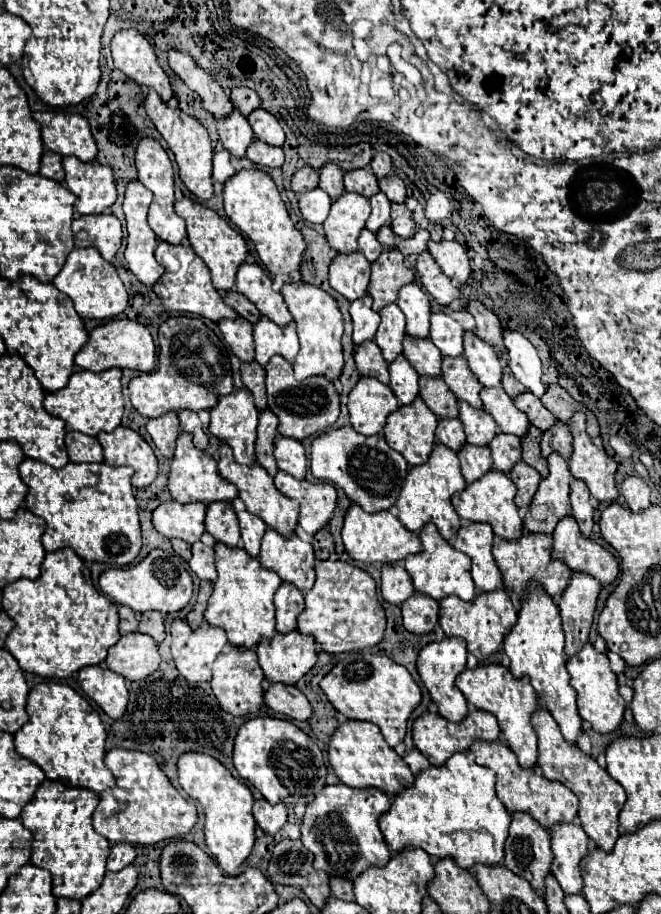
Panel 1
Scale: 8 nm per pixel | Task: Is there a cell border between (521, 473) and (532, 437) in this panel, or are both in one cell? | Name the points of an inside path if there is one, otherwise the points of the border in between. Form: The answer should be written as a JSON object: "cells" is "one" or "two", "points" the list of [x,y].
{"cells":"two","points":[[521,459],[524,462],[526,462],[526,464],[532,466],[532,468],[536,468],[536,470],[540,473],[541,477]]}

